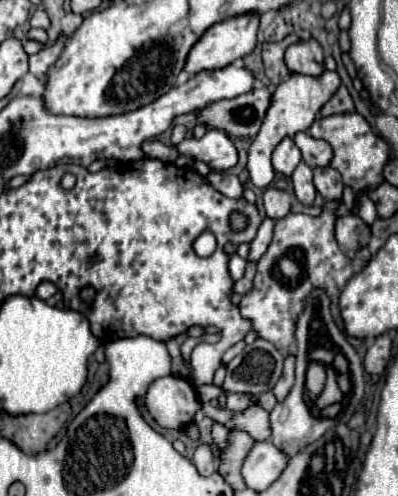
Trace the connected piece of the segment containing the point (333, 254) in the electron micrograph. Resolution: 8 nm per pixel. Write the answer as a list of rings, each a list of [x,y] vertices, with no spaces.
[[[331,202],[331,210],[323,210],[319,216],[287,214],[285,218],[277,220],[269,250],[257,262],[253,290],[247,292],[239,304],[243,318],[249,318],[253,322],[259,338],[265,338],[267,342],[277,346],[277,350],[281,350],[285,358],[297,354],[295,324],[313,288],[321,288],[325,290],[325,294],[329,294],[333,320],[341,330],[345,330],[339,314],[339,294],[355,274],[355,270],[351,258],[341,252],[335,240],[337,206],[339,202]]]

